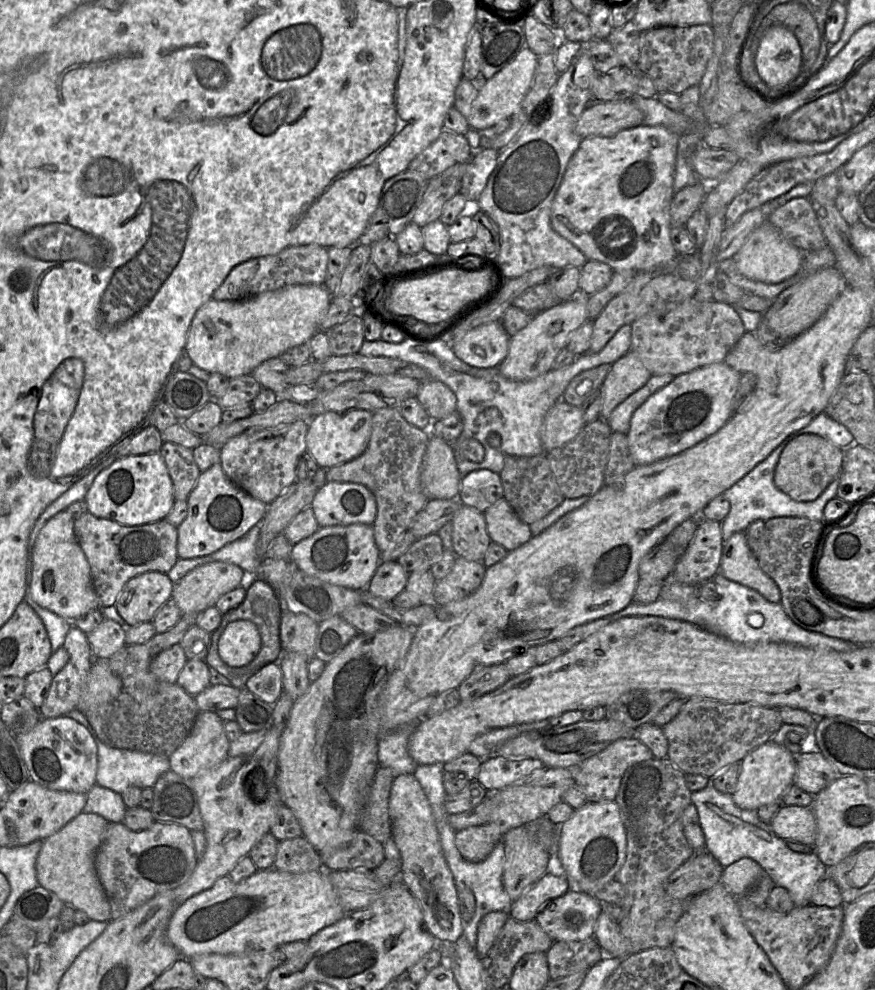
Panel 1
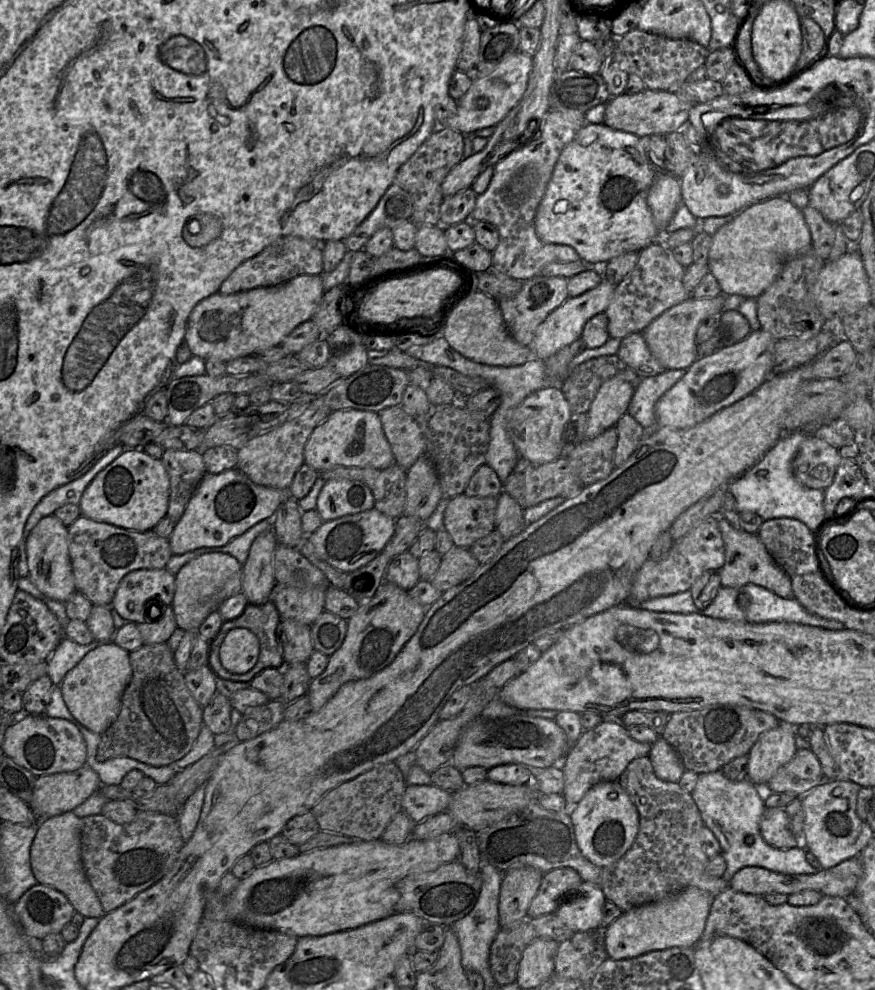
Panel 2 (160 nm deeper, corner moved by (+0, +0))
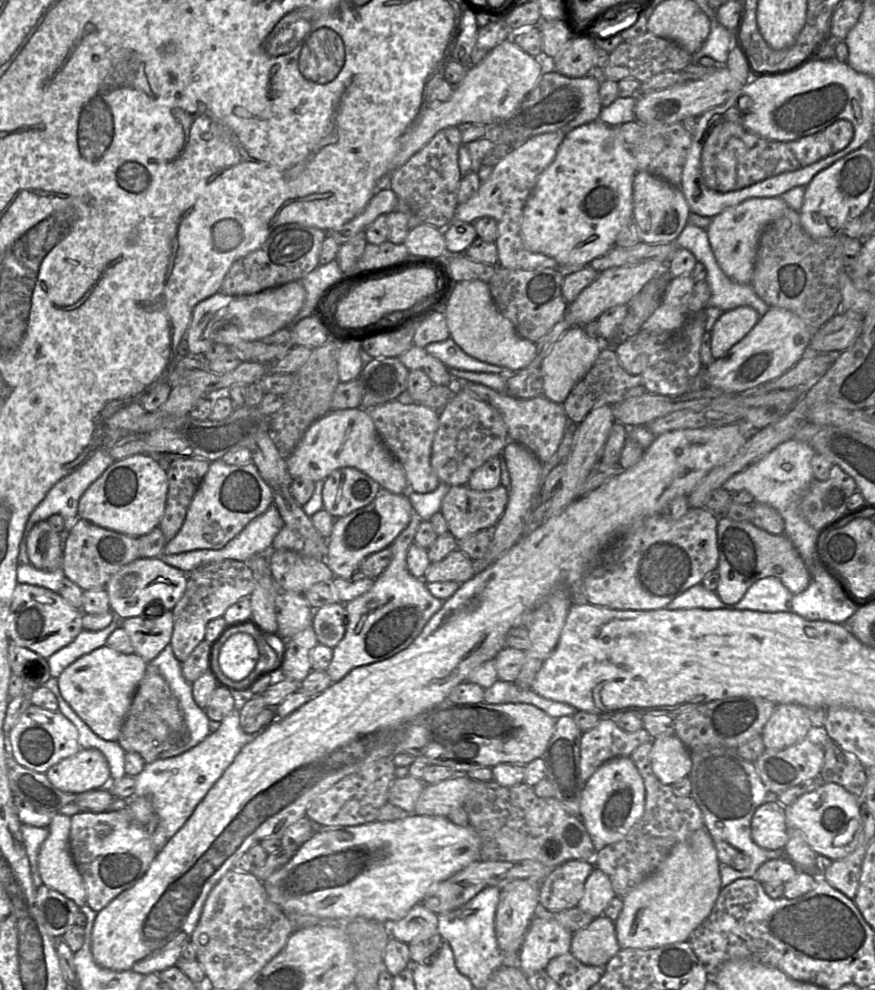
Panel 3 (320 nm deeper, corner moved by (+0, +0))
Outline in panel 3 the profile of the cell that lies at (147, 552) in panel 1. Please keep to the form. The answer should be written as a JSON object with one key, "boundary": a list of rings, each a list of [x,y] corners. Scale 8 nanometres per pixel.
{"boundary":[[[78,519],[64,539],[62,569],[65,577],[83,591],[105,588],[111,577],[127,564],[140,558],[138,539],[107,530]]]}

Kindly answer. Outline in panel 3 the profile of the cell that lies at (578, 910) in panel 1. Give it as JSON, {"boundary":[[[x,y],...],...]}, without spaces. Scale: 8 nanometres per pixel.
{"boundary":[[[595,868],[585,882],[584,894],[577,908],[593,918],[598,918],[603,915],[606,907],[615,897],[609,877]]]}

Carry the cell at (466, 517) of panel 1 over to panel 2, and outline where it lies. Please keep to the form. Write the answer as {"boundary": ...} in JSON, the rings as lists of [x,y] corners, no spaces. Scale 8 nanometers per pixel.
{"boundary":[[[458,494],[447,500],[443,527],[455,546],[469,548],[495,529],[497,496]]]}

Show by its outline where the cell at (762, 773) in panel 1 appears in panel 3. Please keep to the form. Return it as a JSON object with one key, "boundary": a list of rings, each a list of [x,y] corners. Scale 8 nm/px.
{"boundary":[[[778,704],[763,727],[761,737],[766,749],[782,749],[806,738],[811,727],[805,707]]]}

